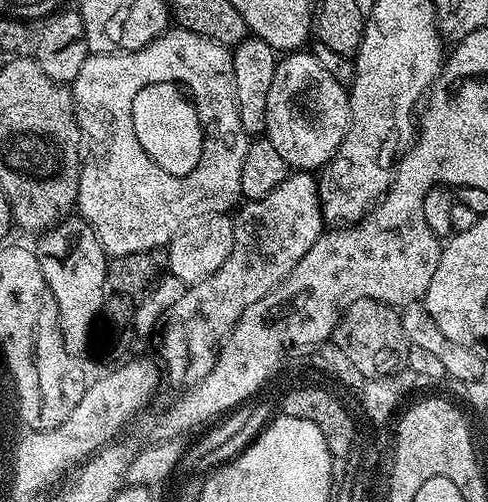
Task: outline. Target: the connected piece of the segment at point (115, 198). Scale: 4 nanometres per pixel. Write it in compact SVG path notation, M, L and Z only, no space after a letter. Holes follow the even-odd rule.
M167 29L148 46L135 51L113 51L107 55L90 55L80 65L72 84L74 119L84 140L84 156L78 182L76 211L96 233L107 256L144 253L148 249L165 248L170 239L188 221L205 215L224 215L233 212L242 199L240 168L244 165L244 153L248 136L240 125L240 113L236 105L236 85L232 73L234 60L231 48L220 45L200 33ZM176 83L188 92L202 126L202 152L200 161L192 173L176 177L164 173L140 145L136 129L132 125L132 101L144 85Z

